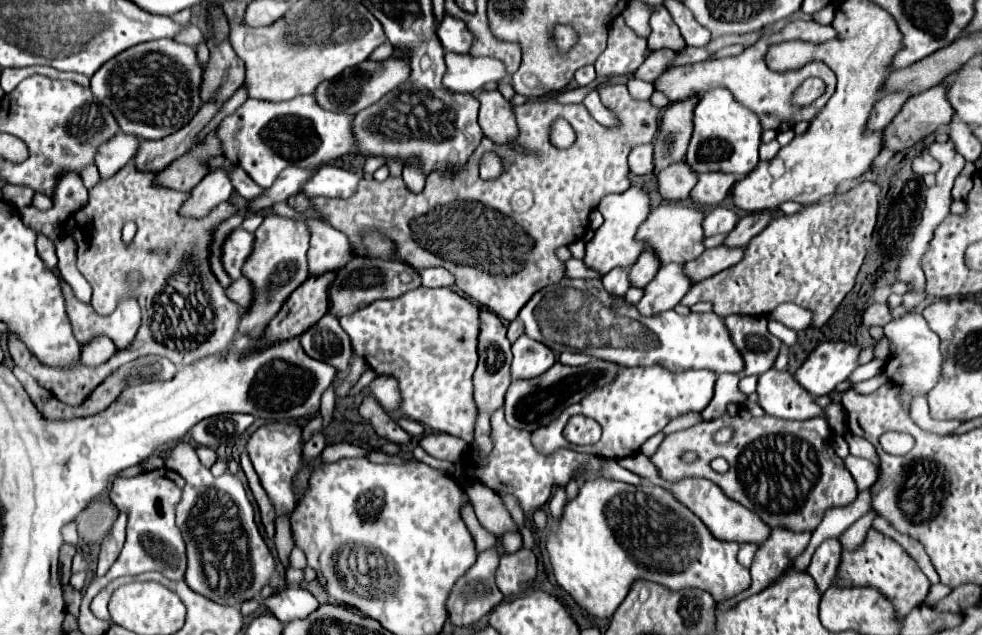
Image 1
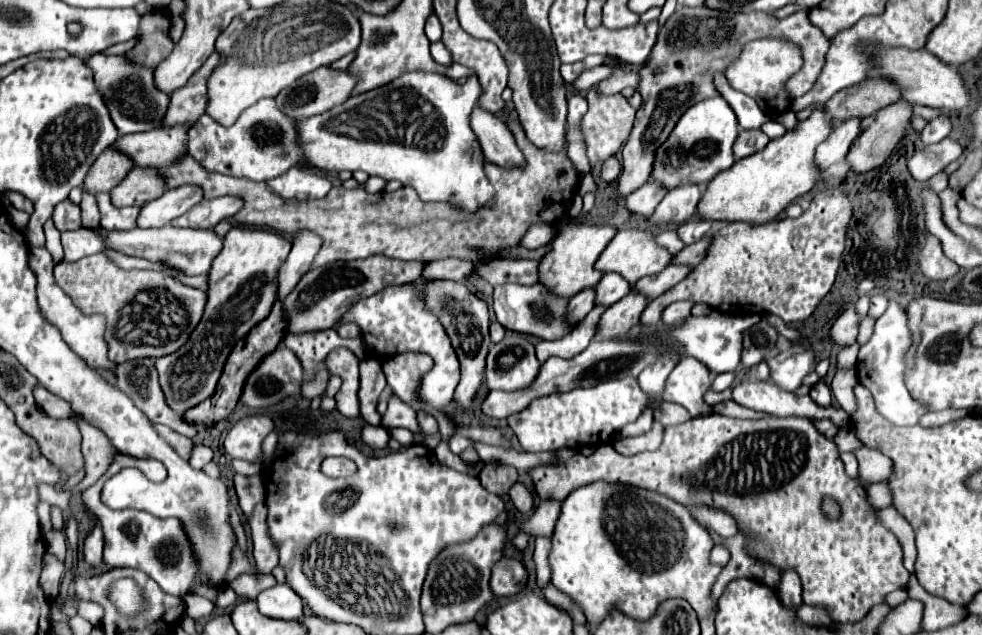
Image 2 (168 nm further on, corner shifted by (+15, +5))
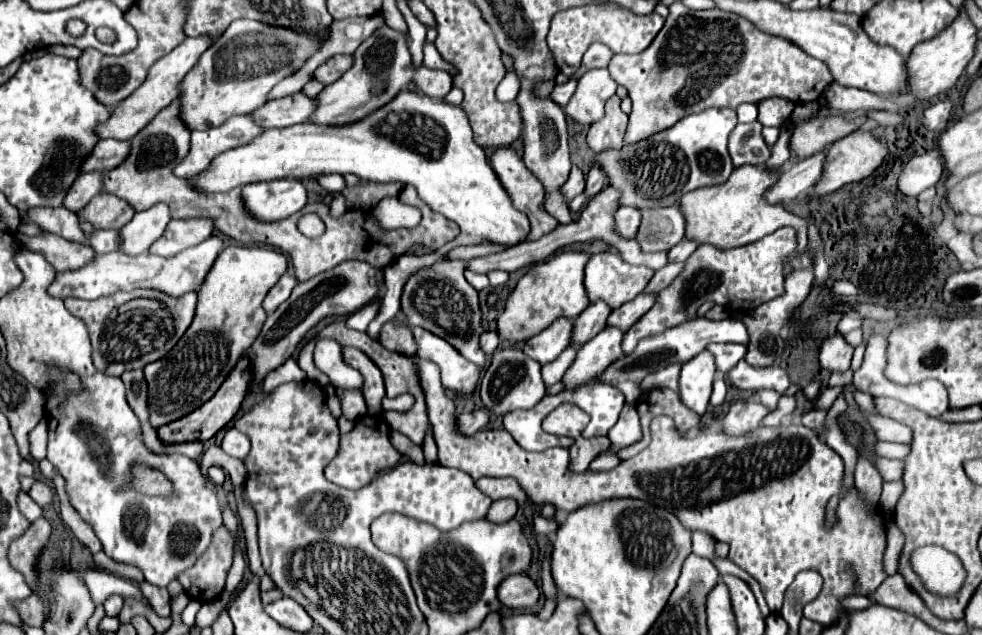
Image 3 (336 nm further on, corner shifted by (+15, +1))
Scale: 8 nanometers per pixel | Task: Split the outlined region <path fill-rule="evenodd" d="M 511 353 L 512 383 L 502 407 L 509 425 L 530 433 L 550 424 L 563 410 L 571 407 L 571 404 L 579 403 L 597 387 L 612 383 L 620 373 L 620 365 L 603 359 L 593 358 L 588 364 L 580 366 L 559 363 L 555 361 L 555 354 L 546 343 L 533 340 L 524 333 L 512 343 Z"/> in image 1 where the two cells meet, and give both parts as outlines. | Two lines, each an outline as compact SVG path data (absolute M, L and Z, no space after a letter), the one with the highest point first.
M524 333L511 345L510 366L512 381L531 380L542 376L553 364L555 354L546 343L529 338Z
M593 358L588 364L580 366L569 366L556 361L542 376L512 381L502 406L505 419L513 428L533 433L537 428L550 424L563 410L571 407L571 404L579 403L597 387L612 383L619 373L620 365L603 359Z

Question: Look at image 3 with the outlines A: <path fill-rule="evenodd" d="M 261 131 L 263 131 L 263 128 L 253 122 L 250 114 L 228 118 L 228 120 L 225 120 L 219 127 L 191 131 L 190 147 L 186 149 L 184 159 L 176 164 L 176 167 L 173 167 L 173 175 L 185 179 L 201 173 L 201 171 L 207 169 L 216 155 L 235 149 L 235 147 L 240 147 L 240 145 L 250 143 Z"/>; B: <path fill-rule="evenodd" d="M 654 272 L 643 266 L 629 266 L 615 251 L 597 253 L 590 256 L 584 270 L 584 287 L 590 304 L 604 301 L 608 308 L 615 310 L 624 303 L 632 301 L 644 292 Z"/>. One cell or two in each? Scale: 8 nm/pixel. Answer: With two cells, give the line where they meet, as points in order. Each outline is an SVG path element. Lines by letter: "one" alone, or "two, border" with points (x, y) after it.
A: one
B: one

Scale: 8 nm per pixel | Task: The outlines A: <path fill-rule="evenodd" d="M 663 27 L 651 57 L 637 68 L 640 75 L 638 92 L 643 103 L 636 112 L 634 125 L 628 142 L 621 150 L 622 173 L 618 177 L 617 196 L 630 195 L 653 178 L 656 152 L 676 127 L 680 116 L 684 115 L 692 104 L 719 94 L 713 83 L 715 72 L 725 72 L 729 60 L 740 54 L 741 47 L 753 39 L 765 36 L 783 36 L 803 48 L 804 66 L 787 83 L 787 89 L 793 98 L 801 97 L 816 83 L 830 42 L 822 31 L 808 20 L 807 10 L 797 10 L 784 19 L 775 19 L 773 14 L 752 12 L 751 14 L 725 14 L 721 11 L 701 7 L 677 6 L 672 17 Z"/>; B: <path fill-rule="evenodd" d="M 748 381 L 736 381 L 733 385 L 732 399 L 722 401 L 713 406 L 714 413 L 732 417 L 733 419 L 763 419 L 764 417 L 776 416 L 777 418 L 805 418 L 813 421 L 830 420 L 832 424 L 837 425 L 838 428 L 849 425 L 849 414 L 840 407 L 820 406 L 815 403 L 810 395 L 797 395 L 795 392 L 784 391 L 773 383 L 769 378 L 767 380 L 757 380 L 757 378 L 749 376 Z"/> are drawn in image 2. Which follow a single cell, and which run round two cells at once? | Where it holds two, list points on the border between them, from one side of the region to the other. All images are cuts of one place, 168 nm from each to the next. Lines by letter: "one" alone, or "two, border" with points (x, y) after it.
A: one
B: two, border (732, 399), (745, 407), (768, 412), (772, 415)

